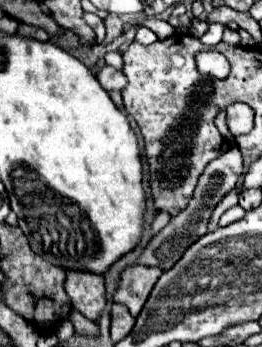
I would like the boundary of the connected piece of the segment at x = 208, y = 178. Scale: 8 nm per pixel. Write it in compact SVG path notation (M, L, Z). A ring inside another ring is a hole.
M232 146L230 150L226 150L222 156L218 156L216 160L212 160L204 174L200 176L198 184L196 184L196 190L194 190L194 196L192 200L188 202L188 206L176 214L152 240L150 244L146 246L146 250L142 252L142 256L138 258L140 264L144 266L156 266L160 270L170 270L180 258L182 254L186 252L186 248L190 248L192 242L196 242L200 236L204 236L208 232L208 224L210 224L210 218L212 218L212 212L214 208L218 206L220 198L224 198L234 186L236 186L236 180L240 178L242 174L242 156L240 152L236 150L236 146Z

